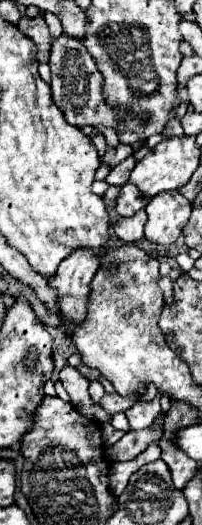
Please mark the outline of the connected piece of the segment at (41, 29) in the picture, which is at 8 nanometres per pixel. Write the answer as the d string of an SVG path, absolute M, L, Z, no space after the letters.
M24 16L18 22L18 30L36 44L36 48L38 48L38 62L48 62L52 38L50 38L50 32L48 32L48 26L46 26L44 18L42 16L36 16L36 18L26 18Z

